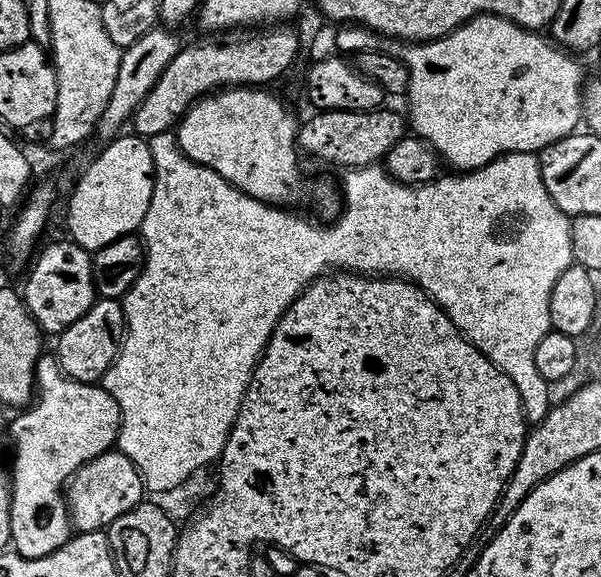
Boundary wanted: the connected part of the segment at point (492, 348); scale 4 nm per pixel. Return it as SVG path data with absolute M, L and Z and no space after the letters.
M171 130L149 138L148 148L154 165L152 174L154 189L150 197L150 209L146 209L146 217L138 232L144 244L144 268L138 281L134 281L134 285L122 300L124 342L120 344L120 352L112 362L112 367L105 373L102 385L120 406L120 436L117 437L115 446L126 457L130 457L130 461L134 461L149 492L174 489L174 485L182 485L182 481L186 481L190 473L203 471L209 466L207 463L215 464L219 460L230 437L230 429L238 417L238 409L244 400L248 382L252 379L252 370L255 369L256 362L263 355L264 347L274 333L274 325L278 325L282 313L286 313L289 305L308 288L310 283L319 279L321 275L329 274L333 269L343 269L348 273L371 273L376 277L399 277L407 279L410 283L417 283L447 313L450 321L462 332L464 338L469 339L499 371L506 373L510 381L514 381L514 389L518 389L518 397L524 406L525 420L532 425L544 420L548 408L553 406L554 399L548 396L550 384L544 380L542 373L538 373L534 353L538 349L538 341L542 341L542 337L546 337L546 333L552 330L550 293L554 289L554 281L558 281L558 277L562 277L564 270L573 266L574 262L571 253L570 222L566 221L562 209L554 205L550 193L546 193L546 185L540 176L540 161L533 152L512 151L508 155L493 159L491 163L476 171L448 173L452 175L445 174L430 183L423 183L420 187L402 185L394 177L390 177L380 165L345 170L344 187L342 183L342 210L334 221L321 225L319 222L316 224L308 219L299 219L292 212L295 210L258 201L230 185L221 175L214 173L214 169L190 161L176 144L176 136Z

